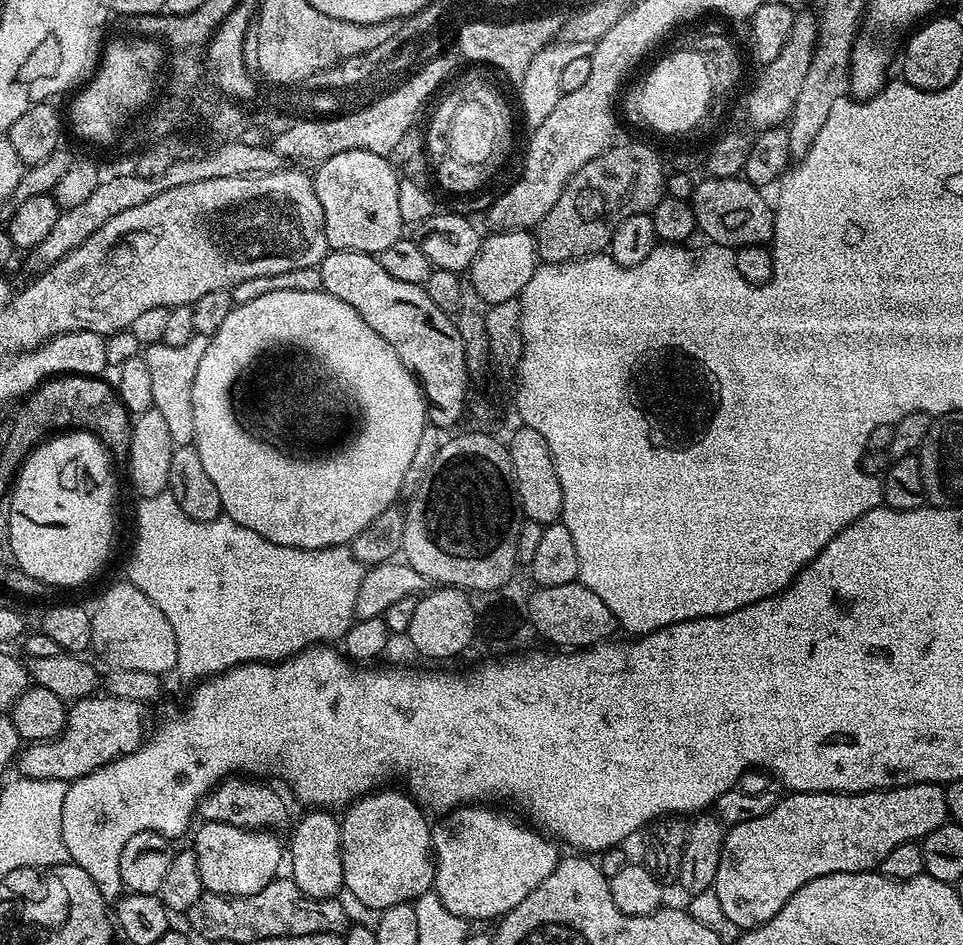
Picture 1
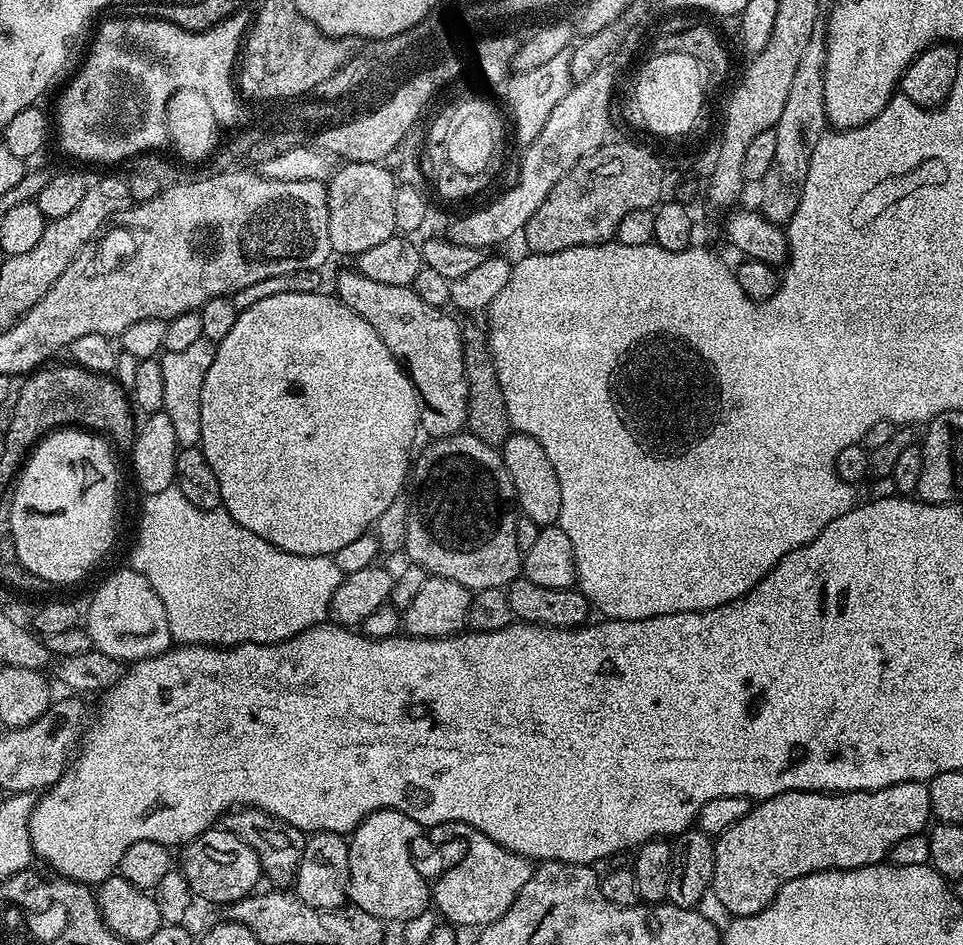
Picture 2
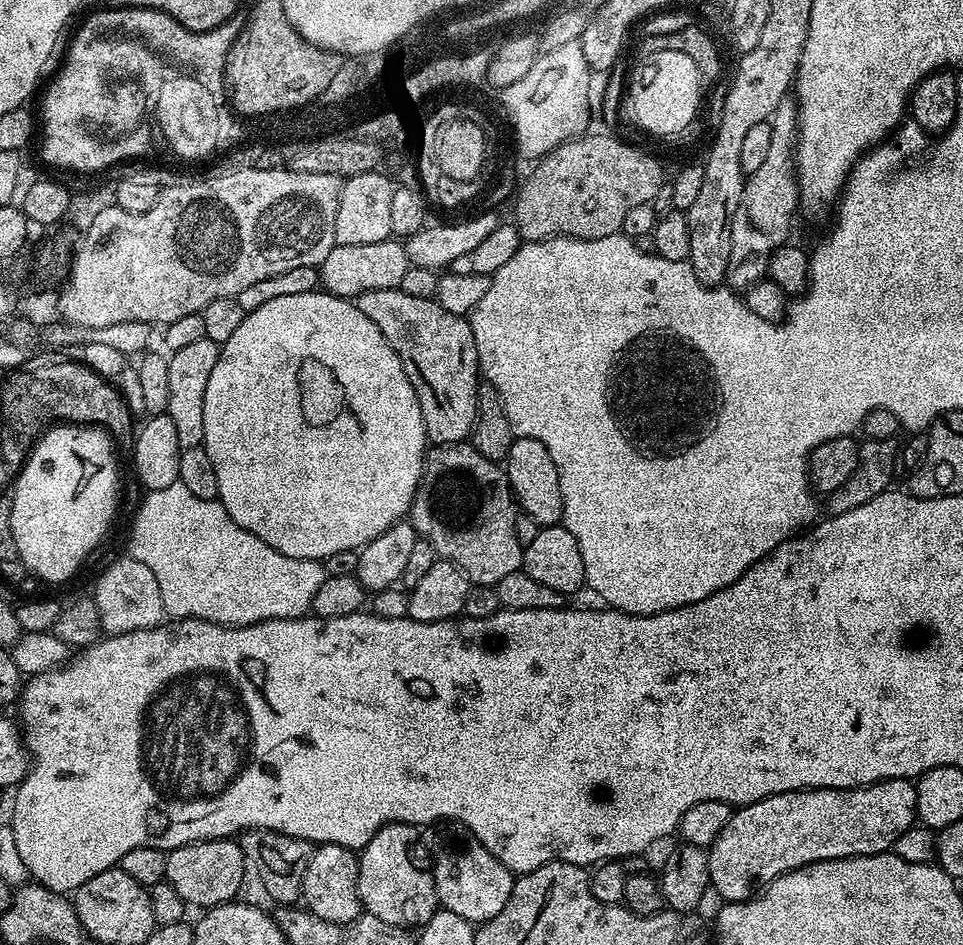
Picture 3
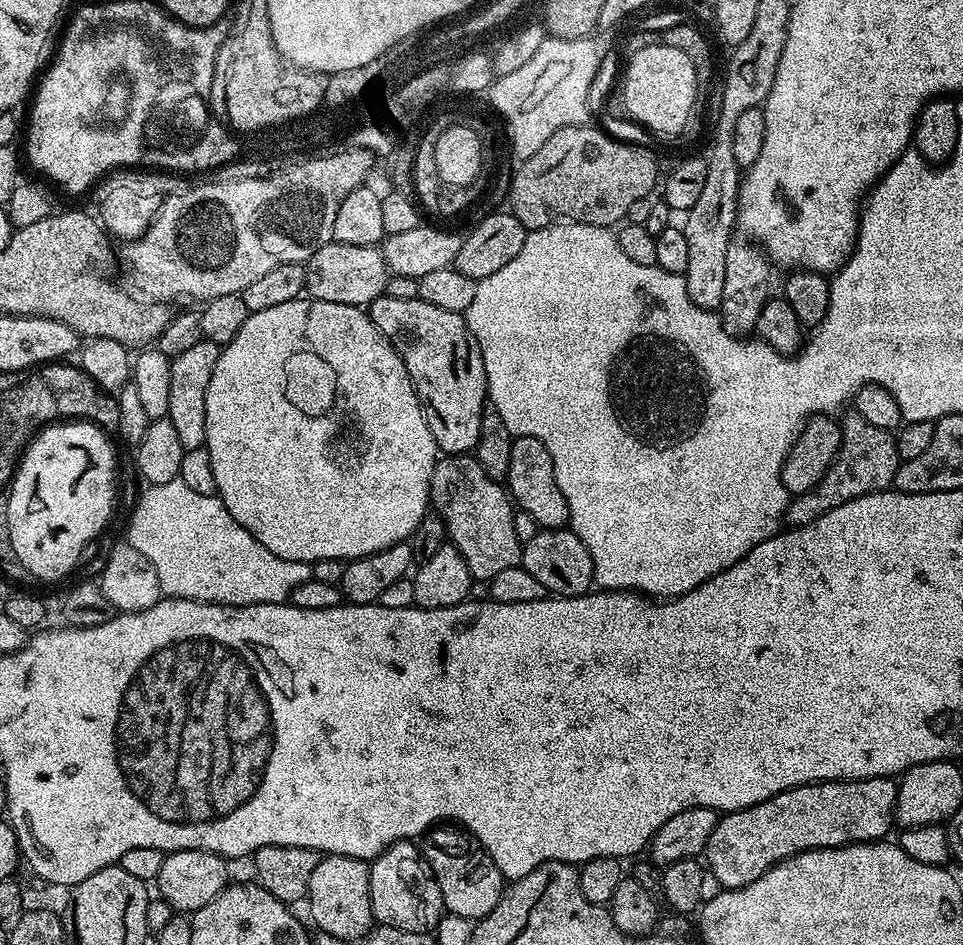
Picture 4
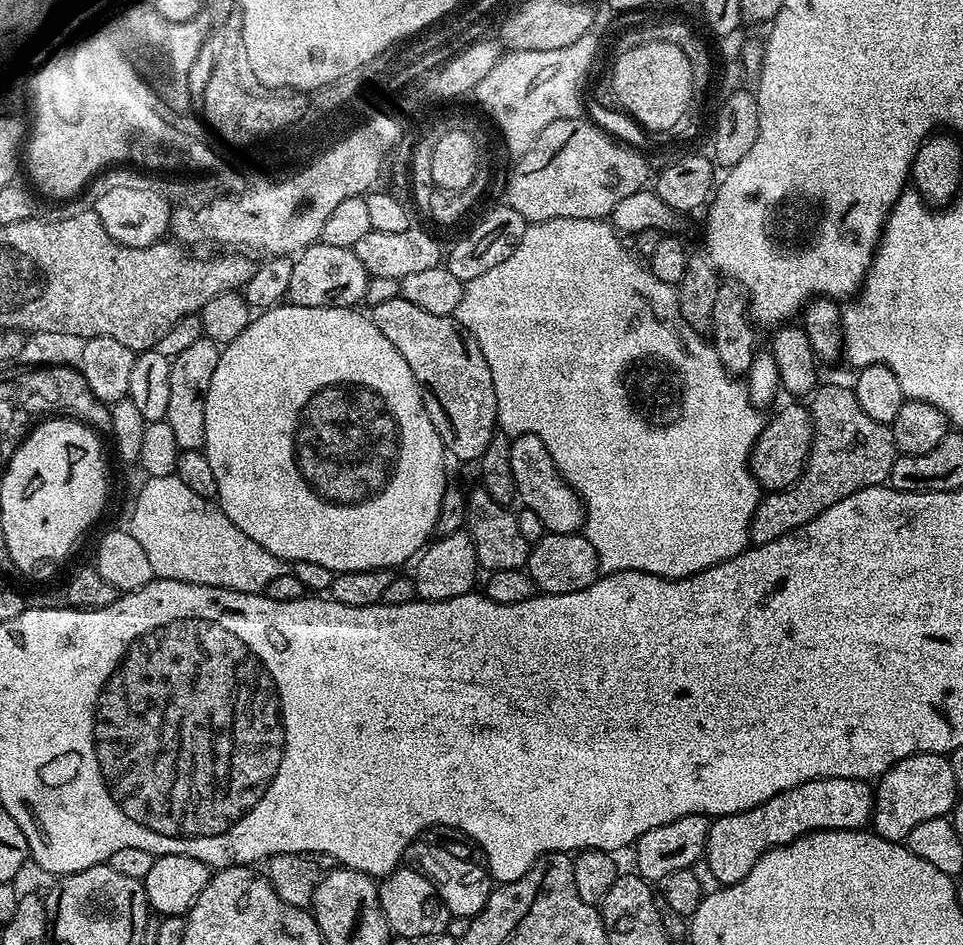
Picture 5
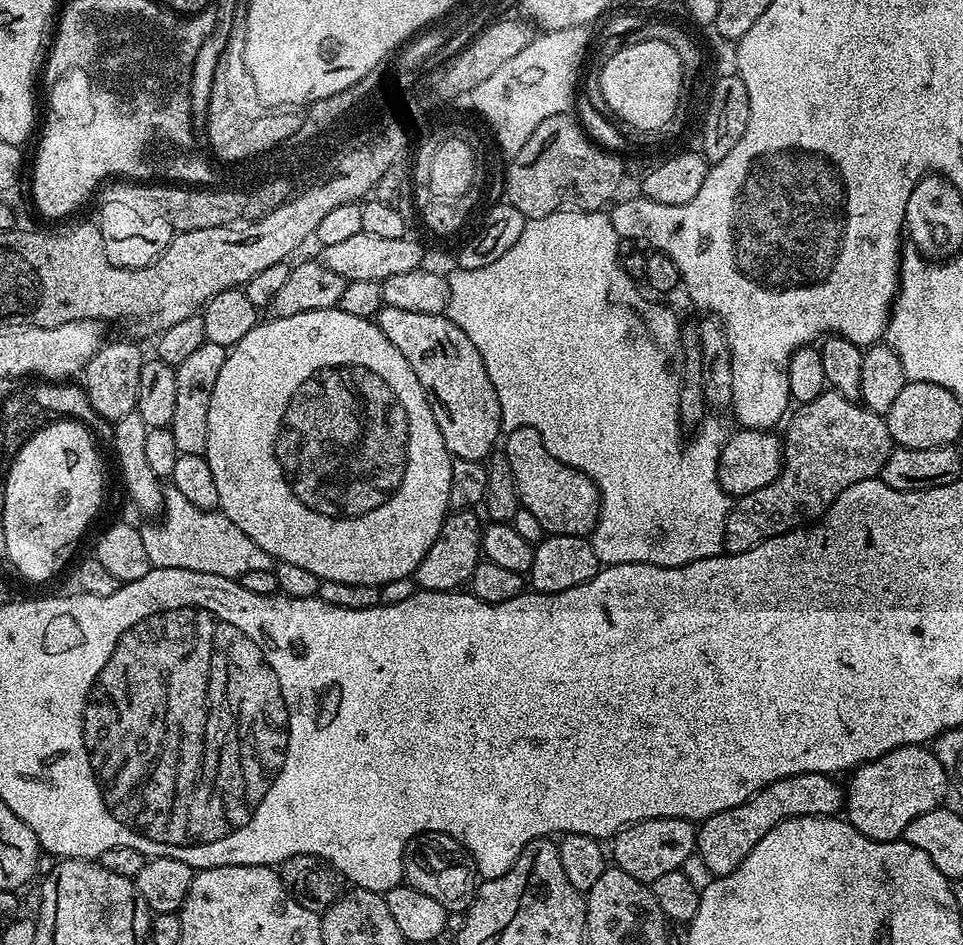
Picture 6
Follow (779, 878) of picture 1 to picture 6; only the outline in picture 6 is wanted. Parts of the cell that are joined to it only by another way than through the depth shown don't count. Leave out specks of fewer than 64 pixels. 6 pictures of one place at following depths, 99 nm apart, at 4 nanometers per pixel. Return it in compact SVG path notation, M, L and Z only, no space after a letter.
M811 772L810 774L794 774L790 778L782 778L761 792L755 792L742 806L734 806L730 810L722 810L718 814L706 817L699 825L696 834L696 852L710 866L713 877L730 874L743 862L746 854L778 826L778 822L789 820L795 816L836 816L844 807L845 789L841 781L827 772Z

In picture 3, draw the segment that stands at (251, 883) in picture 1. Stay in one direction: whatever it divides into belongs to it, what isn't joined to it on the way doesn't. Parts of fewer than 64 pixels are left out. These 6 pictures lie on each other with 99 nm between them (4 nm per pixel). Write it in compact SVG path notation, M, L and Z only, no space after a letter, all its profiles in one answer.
M235 839L199 840L181 848L173 848L166 855L164 879L178 894L182 894L185 905L197 904L200 910L215 908L218 904L235 901L244 884L246 861L244 852Z

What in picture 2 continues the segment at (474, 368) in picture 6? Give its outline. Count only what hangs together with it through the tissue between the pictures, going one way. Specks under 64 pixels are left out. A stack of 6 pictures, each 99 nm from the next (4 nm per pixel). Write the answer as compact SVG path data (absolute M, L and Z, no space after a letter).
M348 266L345 272L337 274L334 295L347 308L366 318L366 322L374 326L378 338L386 342L390 354L394 354L394 358L403 364L404 371L412 379L416 394L423 405L420 410L420 428L423 435L425 432L428 438L439 438L465 431L468 423L468 390L466 367L463 365L462 328L460 324L456 325L457 317L447 316L444 308L430 306L430 302L422 302L422 298L418 298L418 294L414 294L411 287L386 286L386 282L374 282L352 266Z

